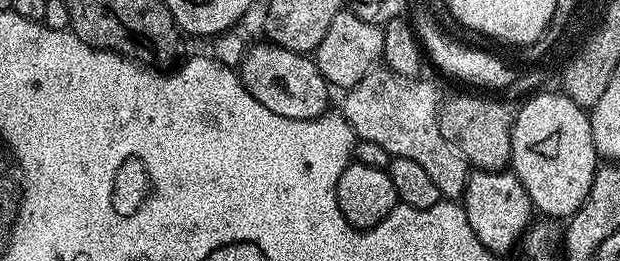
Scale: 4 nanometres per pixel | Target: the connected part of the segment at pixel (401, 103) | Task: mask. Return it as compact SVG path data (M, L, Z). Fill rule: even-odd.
M374 67L366 77L344 94L343 115L360 140L379 143L390 158L415 159L431 175L442 198L457 199L464 194L471 166L465 156L439 131L437 89L426 79L410 79L388 67Z

